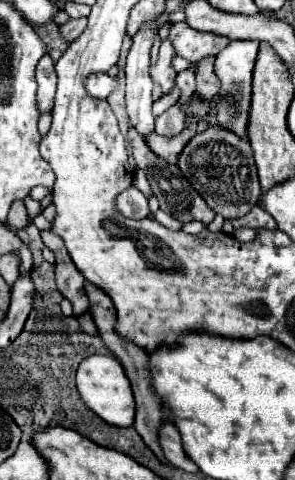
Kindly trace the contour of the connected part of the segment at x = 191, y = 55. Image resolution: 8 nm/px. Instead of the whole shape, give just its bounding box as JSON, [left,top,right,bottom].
[169,22,229,62]

